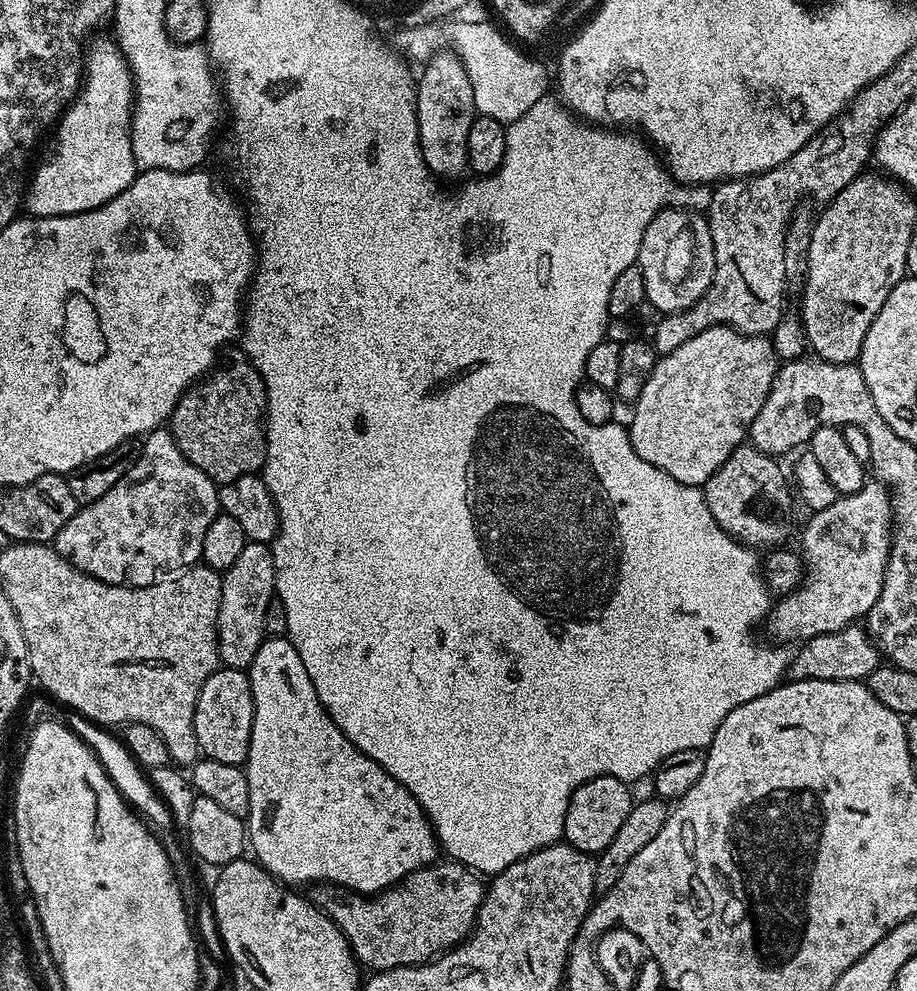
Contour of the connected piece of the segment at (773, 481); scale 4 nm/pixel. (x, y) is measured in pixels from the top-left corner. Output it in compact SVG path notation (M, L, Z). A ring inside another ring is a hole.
M745 442L736 447L722 462L713 476L702 485L702 495L706 498L706 506L710 506L710 514L714 514L714 522L722 526L726 534L740 534L740 540L746 534L746 524L756 522L762 518L762 512L772 506L772 500L778 492L790 491L790 480L779 468L777 461L758 450L750 442Z

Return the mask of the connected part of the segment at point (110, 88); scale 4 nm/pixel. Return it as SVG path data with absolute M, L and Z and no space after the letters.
M93 39L91 41L90 47L86 52L84 82L80 85L80 92L77 94L76 99L64 109L63 116L60 117L58 123L55 125L56 145L49 150L48 157L37 166L36 173L34 173L34 168L30 179L27 181L26 212L29 216L73 216L79 212L89 212L106 202L110 202L118 194L122 194L122 190L126 190L126 186L130 186L130 182L138 175L138 169L134 162L134 152L132 150L132 102L134 99L132 72L128 69L128 62L125 60L123 54L120 53L120 47L116 44L115 39L95 40Z

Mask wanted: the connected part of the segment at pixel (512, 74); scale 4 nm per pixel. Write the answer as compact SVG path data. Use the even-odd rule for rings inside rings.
M452 18L447 22L417 28L397 27L397 32L393 34L392 40L390 39L391 47L403 56L405 61L423 66L441 51L442 46L447 45L462 62L470 78L477 113L494 118L505 126L513 124L515 120L522 118L522 114L526 114L526 110L530 110L530 106L545 99L547 92L544 91L550 88L549 69L547 72L538 61L523 56L515 48L517 45L495 23L492 25L484 20L460 19L462 18ZM447 40L448 44L444 44Z

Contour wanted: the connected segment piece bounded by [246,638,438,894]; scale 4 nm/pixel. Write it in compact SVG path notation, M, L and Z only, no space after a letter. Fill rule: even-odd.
M266 638L262 642L262 646L258 646L258 654L254 654L254 662L246 670L248 673L248 681L250 682L250 690L252 691L252 701L256 709L254 710L254 722L252 723L252 733L250 734L250 750L248 751L248 759L246 761L246 771L248 774L248 781L250 782L250 806L248 807L248 815L246 817L246 840L250 845L250 852L258 861L260 867L265 868L270 875L275 876L277 880L283 882L288 886L300 886L296 884L312 884L317 882L331 882L341 888L348 888L352 892L359 892L361 894L379 894L386 888L393 887L400 883L404 877L411 874L411 872L418 871L419 868L427 868L437 863L438 856L438 841L436 833L432 830L432 823L428 821L428 815L422 810L422 806L410 794L410 790L406 790L406 786L402 786L392 777L385 768L378 766L378 762L374 762L366 754L362 754L350 742L350 738L346 738L346 734L342 734L342 730L336 728L336 723L330 718L330 714L326 714L326 710L322 706L322 702L318 702L318 694L314 690L314 682L310 682L310 674L306 674L306 666L302 666L302 658L298 658L298 650L294 650L294 646L287 638Z

